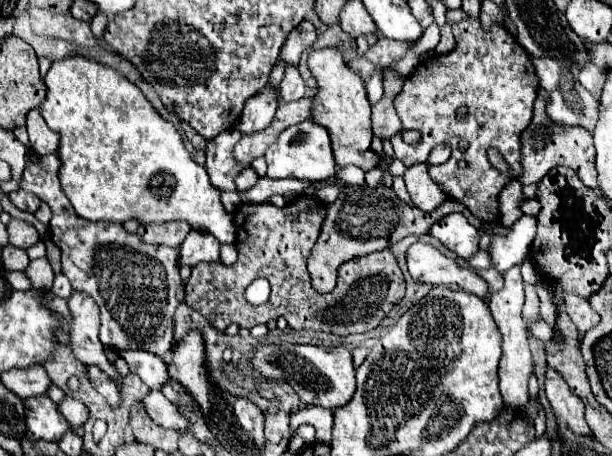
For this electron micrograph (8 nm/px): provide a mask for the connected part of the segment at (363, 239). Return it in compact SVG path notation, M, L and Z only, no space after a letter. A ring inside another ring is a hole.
M366 185L346 189L332 205L326 209L326 219L320 227L320 237L312 249L312 255L308 259L308 271L312 277L312 285L318 293L328 293L336 285L336 269L360 255L368 255L372 251L382 251L390 247L392 243L408 237L408 235L424 235L430 231L430 227L440 221L448 213L462 213L469 223L477 229L481 227L482 221L473 215L464 205L447 199L434 211L426 213L418 207L408 207L404 205L392 189L386 189L384 185L378 185L374 189L368 189Z

